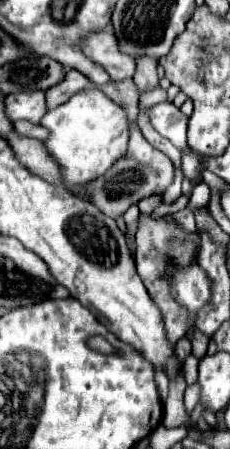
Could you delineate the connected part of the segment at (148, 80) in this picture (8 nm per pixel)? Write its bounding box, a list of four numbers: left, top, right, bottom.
[134,57,158,91]

